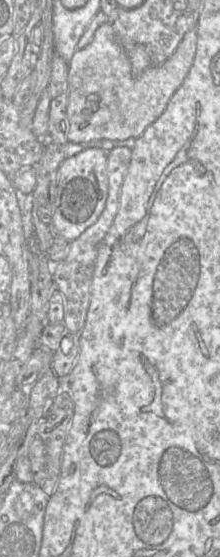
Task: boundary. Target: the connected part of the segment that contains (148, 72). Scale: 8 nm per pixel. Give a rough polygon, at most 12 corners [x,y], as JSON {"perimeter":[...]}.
{"perimeter":[[112,24],[69,62],[68,141],[138,138],[193,66],[197,29],[133,77]]}

